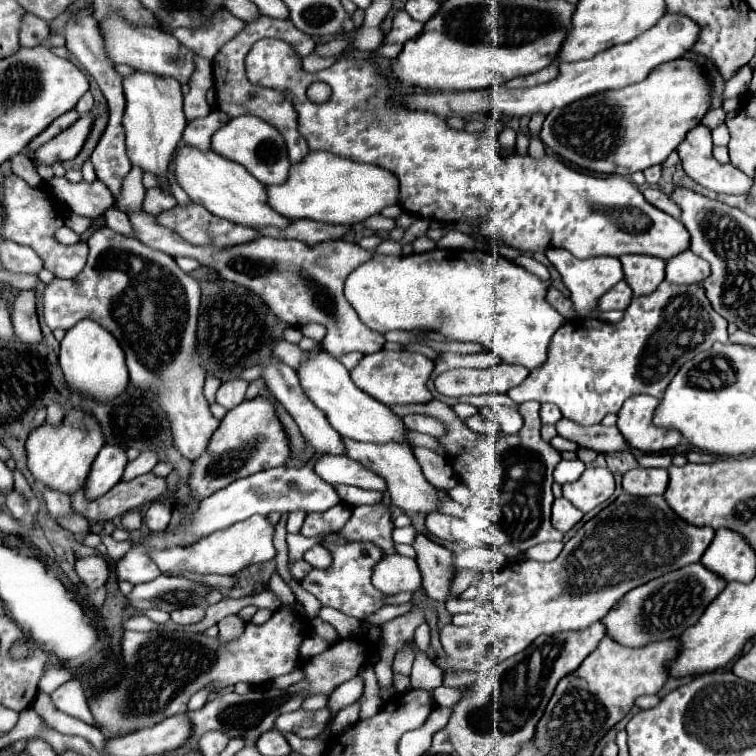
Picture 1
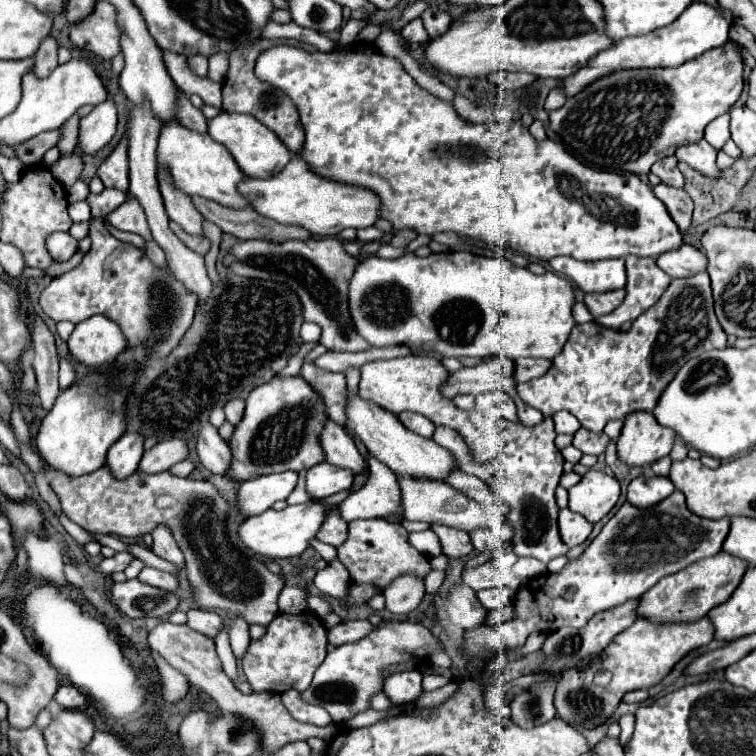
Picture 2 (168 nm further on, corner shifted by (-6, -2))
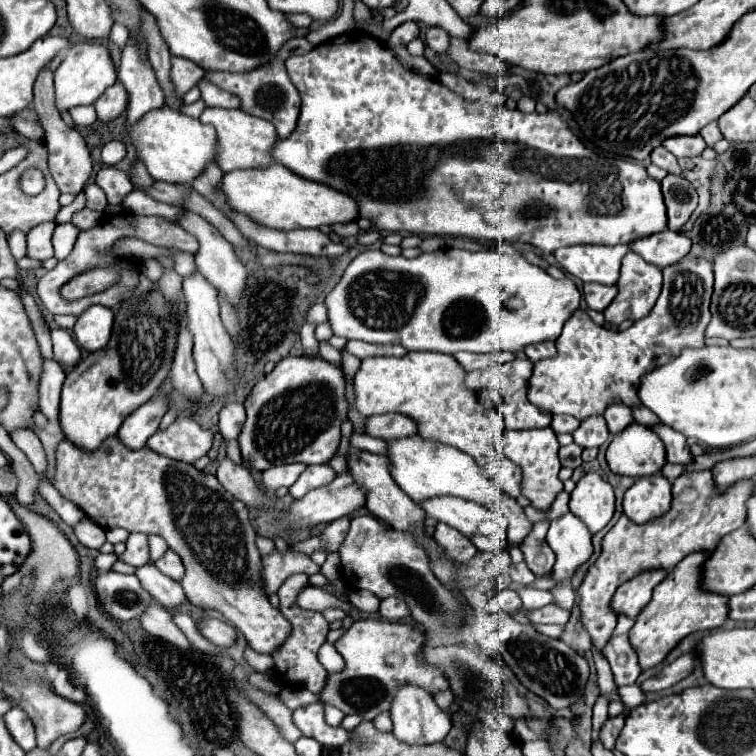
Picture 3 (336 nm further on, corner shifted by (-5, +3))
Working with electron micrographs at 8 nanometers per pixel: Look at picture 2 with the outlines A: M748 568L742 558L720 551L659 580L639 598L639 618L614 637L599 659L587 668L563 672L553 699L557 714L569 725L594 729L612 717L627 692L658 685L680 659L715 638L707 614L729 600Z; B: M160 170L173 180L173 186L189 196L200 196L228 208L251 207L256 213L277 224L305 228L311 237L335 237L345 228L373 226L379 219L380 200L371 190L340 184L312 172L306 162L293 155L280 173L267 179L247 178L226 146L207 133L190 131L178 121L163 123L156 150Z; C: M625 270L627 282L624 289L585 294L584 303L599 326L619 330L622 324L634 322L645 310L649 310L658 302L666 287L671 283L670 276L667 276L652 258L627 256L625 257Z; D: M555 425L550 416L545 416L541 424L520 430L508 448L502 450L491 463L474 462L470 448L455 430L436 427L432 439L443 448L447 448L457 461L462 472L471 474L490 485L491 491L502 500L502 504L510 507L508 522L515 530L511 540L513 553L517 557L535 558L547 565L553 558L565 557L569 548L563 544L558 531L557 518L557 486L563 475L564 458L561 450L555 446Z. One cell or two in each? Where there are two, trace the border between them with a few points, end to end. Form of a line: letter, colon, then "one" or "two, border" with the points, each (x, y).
A: two, border (706, 616), (690, 622), (662, 623), (639, 617)
B: two, border (246, 178), (237, 186), (237, 189), (249, 206)
C: two, border (624, 289), (624, 299), (611, 311), (599, 315), (595, 319)
D: one

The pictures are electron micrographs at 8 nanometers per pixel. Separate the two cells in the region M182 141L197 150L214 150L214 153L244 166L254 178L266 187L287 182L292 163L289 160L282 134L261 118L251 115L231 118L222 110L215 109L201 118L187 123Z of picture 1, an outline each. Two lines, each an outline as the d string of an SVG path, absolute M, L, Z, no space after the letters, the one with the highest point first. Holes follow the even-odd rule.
M212 110L207 116L197 117L187 123L182 141L185 145L197 148L197 150L208 151L211 149L212 136L230 119L231 117L222 110Z
M251 115L231 118L212 136L211 149L214 153L244 166L254 178L266 187L287 182L292 163L289 160L282 134L261 118Z

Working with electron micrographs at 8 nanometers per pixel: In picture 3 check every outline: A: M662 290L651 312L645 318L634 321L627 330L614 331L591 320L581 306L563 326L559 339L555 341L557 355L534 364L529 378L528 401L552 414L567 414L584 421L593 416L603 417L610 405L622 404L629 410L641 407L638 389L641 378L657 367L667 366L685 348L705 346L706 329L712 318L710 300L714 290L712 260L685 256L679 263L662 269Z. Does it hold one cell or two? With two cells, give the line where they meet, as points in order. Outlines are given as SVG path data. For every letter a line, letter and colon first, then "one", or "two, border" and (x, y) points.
A: one

